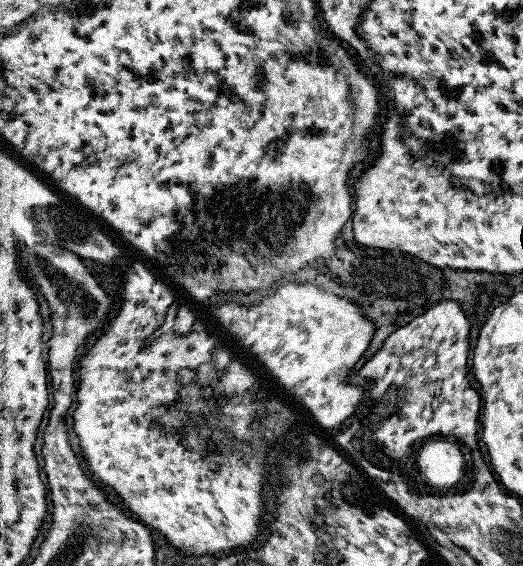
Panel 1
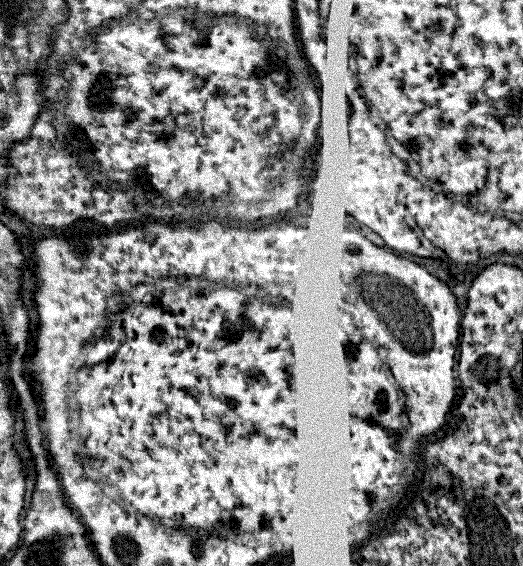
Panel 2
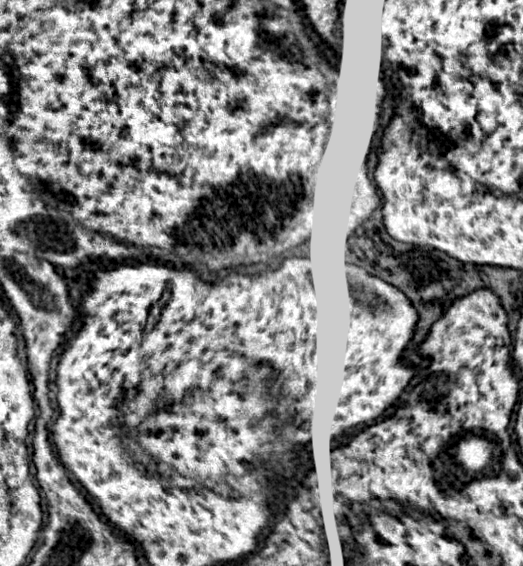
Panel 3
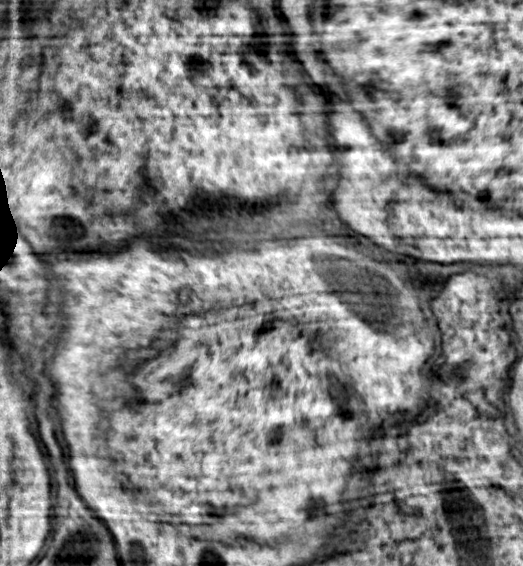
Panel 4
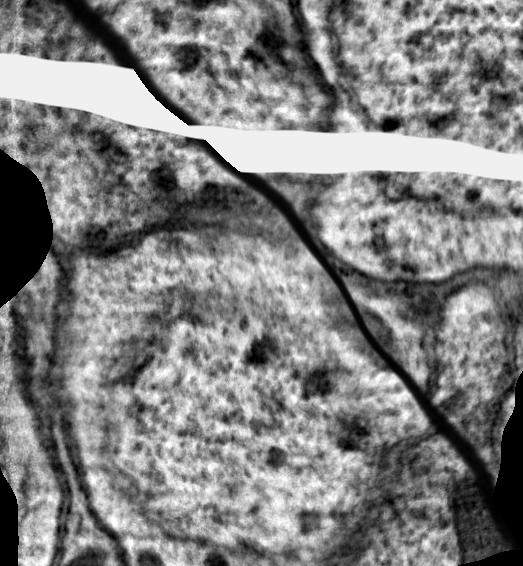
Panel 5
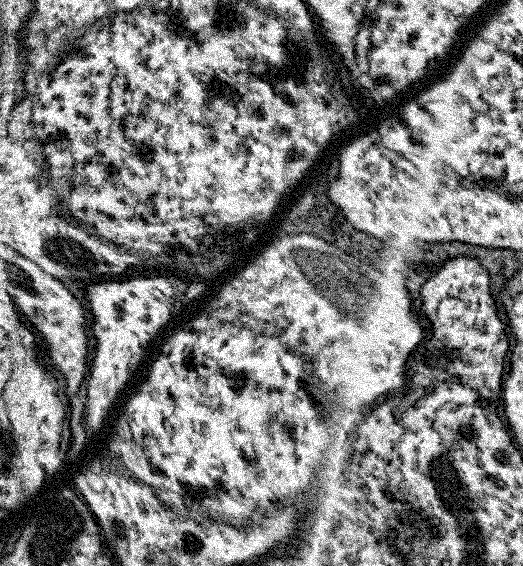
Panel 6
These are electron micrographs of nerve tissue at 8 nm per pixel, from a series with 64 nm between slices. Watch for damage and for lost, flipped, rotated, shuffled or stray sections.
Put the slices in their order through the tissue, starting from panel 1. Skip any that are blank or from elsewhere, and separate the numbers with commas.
1, 3, 6, 4, 5, 2

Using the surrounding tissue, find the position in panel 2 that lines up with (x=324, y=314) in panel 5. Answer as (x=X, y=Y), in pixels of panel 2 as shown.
(x=344, y=294)

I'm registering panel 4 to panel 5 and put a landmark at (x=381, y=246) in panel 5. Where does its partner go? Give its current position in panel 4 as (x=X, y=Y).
(x=393, y=225)

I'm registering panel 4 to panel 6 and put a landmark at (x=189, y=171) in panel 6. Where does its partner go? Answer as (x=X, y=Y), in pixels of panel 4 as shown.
(x=174, y=138)

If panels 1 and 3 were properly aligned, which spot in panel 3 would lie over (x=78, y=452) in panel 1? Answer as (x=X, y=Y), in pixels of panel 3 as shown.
(x=65, y=461)

